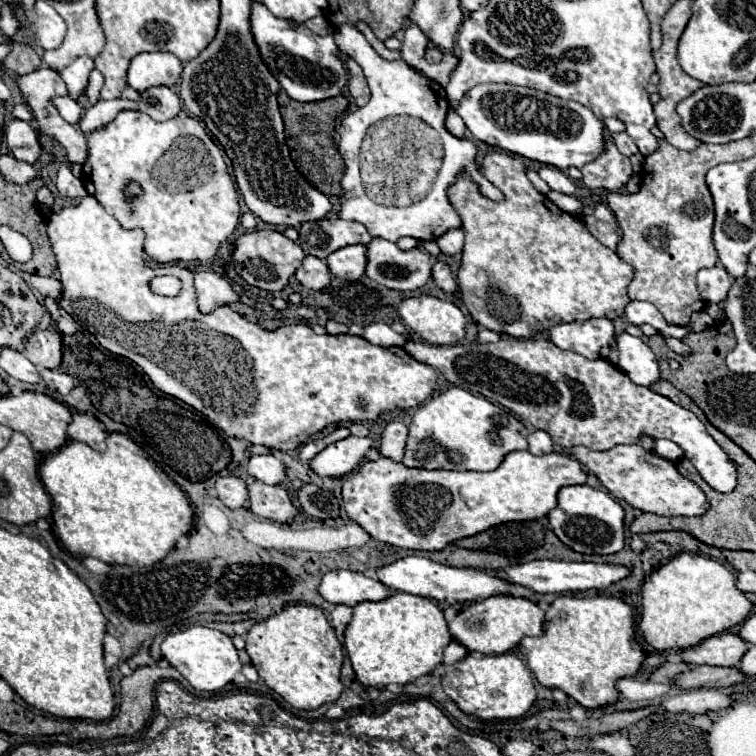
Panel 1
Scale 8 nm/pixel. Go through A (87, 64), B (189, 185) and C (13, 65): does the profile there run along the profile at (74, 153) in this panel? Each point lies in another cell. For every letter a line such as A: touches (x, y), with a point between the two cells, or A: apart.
A: touches (65, 84)
B: touches (87, 149)
C: touches (25, 73)

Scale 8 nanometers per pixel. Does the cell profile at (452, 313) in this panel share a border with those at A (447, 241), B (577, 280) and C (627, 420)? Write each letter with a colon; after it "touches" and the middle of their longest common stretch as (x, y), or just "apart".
A: apart
B: touches (466, 313)
C: touches (436, 344)

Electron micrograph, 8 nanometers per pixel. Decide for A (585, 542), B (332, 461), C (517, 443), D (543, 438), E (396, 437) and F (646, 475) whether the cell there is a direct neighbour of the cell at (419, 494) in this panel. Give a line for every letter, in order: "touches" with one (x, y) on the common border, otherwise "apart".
A: touches (557, 493)
B: touches (354, 470)
C: touches (463, 470)
D: touches (540, 454)
E: touches (391, 459)
F: touches (576, 459)

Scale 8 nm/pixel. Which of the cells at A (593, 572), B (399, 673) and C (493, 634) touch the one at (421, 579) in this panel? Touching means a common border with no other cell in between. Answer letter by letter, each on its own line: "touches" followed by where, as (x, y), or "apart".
A: touches (506, 580)
B: touches (419, 596)
C: touches (487, 597)

